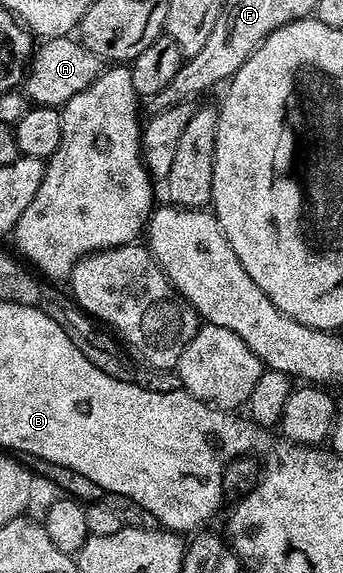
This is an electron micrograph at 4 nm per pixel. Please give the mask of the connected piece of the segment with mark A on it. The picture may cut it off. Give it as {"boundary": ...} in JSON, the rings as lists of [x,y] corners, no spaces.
{"boundary":[[[73,35],[51,36],[35,47],[24,77],[27,101],[44,108],[61,109],[75,94],[80,94],[104,71],[104,61],[88,50]]]}

